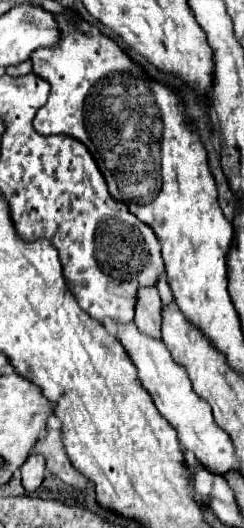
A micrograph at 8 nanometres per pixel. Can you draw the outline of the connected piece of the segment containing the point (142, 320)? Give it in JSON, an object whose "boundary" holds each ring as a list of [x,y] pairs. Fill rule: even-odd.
{"boundary":[[[141,288],[141,292],[137,292],[135,324],[143,334],[161,338],[161,298],[157,288]]]}

